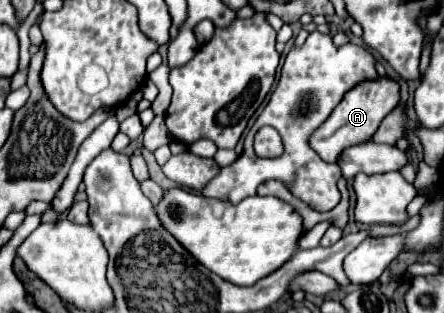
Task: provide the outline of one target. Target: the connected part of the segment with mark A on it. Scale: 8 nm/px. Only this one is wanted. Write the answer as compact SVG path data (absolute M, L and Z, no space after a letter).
M377 78L357 84L345 94L331 116L309 136L309 146L327 162L337 162L337 156L359 142L367 142L377 132L383 118L399 104L399 84L389 78Z

